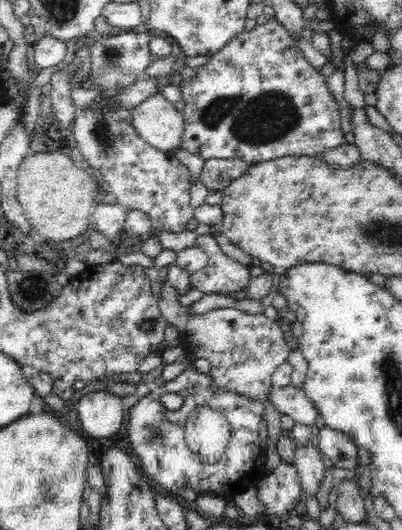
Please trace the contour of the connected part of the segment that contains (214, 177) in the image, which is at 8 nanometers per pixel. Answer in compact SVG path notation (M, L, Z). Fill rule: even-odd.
M241 157L228 159L209 159L204 162L200 180L206 185L209 192L223 190L232 180L243 176L250 167Z

